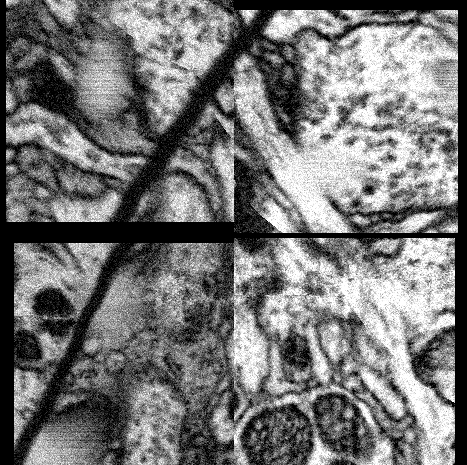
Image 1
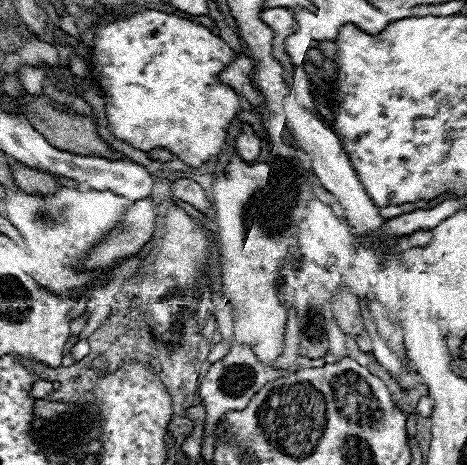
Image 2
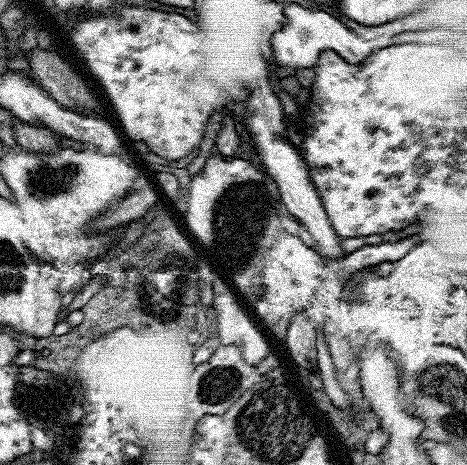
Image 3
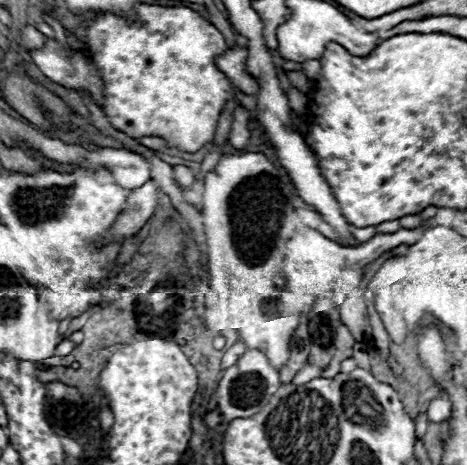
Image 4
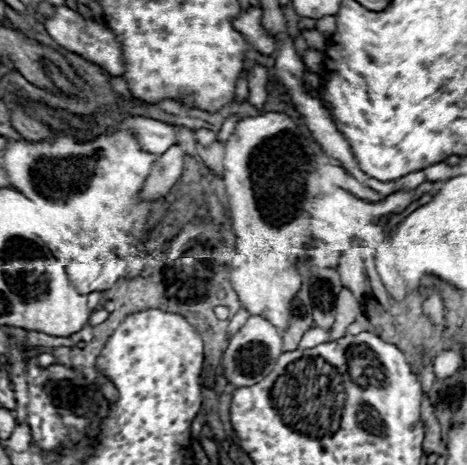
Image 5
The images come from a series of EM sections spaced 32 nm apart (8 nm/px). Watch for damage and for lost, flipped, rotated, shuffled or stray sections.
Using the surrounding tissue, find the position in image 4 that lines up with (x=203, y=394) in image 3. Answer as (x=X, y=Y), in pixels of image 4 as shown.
(x=233, y=400)

